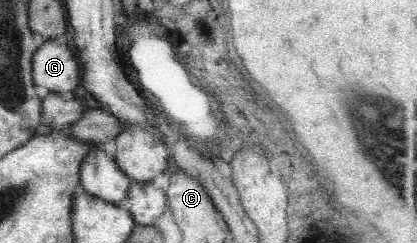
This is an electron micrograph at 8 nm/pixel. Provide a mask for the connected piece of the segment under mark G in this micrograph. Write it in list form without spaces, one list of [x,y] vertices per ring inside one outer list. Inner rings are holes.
[[[48,40],[31,56],[31,81],[48,92],[73,93],[80,76],[77,56],[66,47],[65,40]]]

